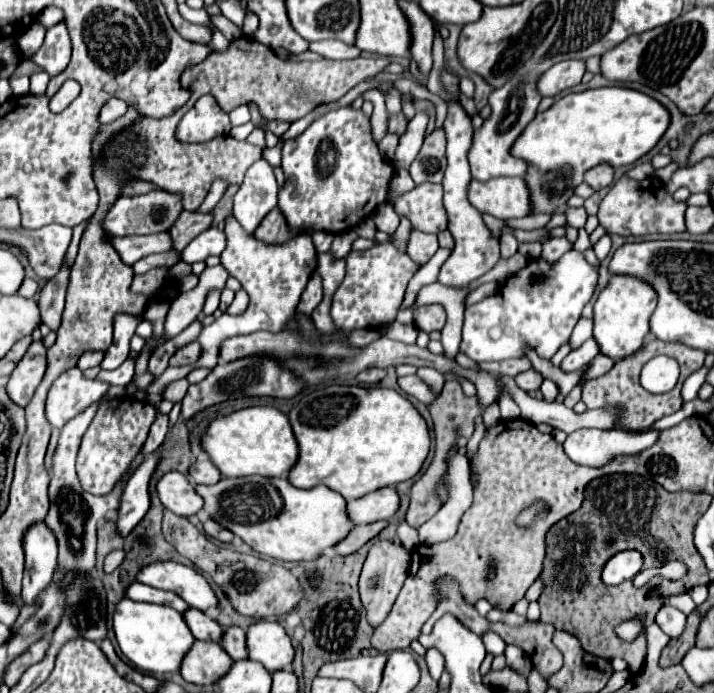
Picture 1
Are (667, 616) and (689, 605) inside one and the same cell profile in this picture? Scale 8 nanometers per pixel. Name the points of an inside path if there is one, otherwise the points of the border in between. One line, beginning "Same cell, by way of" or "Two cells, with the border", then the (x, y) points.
Two cells, with the border (665, 604), (671, 605), (672, 607), (679, 609), (682, 613), (685, 613), (687, 616)

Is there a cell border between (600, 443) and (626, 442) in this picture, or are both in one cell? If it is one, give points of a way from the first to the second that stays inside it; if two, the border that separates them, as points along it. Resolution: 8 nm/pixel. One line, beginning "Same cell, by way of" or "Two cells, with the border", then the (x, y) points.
Same cell, by way of (613, 443)

